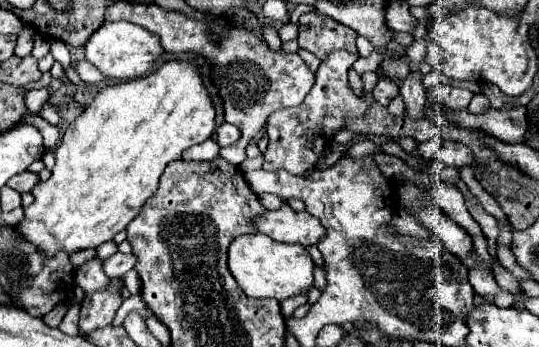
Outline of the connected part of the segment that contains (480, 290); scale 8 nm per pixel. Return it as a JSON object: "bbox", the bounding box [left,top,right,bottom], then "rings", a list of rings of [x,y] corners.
{"bbox":[469,268,501,298],"rings":[[[473,268],[473,270],[469,270],[469,284],[473,286],[473,290],[477,294],[483,294],[487,298],[495,296],[501,290],[499,284],[493,278],[493,272],[487,270],[487,268]]]}

